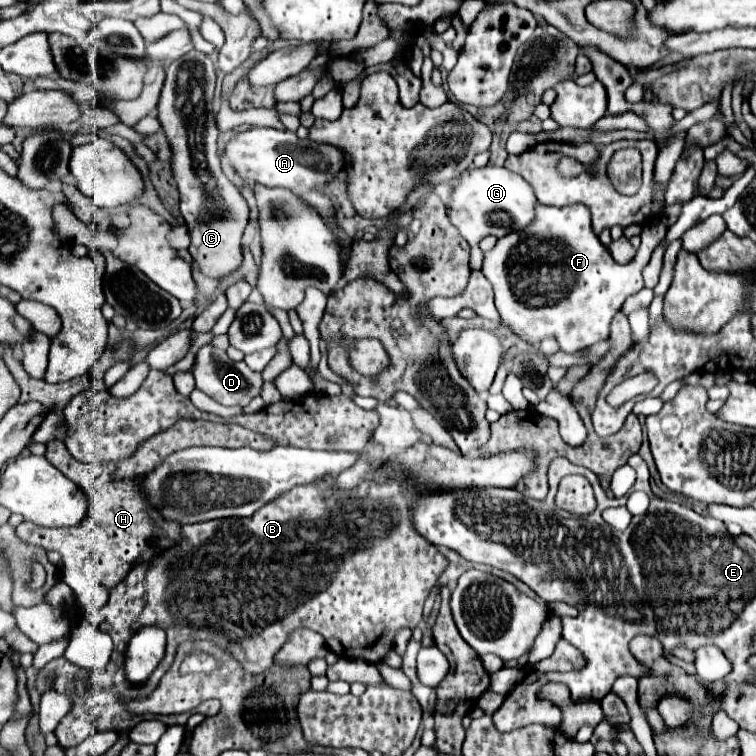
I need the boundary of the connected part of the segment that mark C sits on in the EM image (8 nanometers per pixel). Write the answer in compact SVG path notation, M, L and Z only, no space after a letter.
M195 52L195 62L173 62L167 68L167 78L165 78L161 98L157 104L157 118L171 146L171 170L173 170L173 178L181 194L181 214L187 222L189 236L191 236L189 252L205 276L225 278L231 272L235 272L243 262L241 236L249 220L249 204L239 194L239 190L235 192L233 184L227 180L221 168L221 160L217 154L219 130L215 124L215 114L213 114L213 104L211 104L213 92L215 92L215 64L209 56Z

